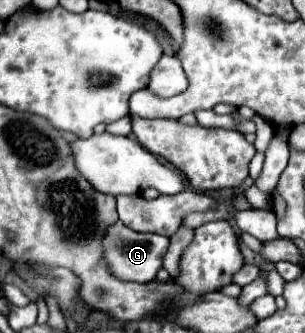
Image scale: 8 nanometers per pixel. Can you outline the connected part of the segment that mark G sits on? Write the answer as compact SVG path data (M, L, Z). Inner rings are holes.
M120 220L108 226L102 242L102 258L108 270L112 272L112 276L124 282L152 282L156 272L162 268L162 258L170 244L170 240L160 234L140 234L128 230L128 226L124 226Z

